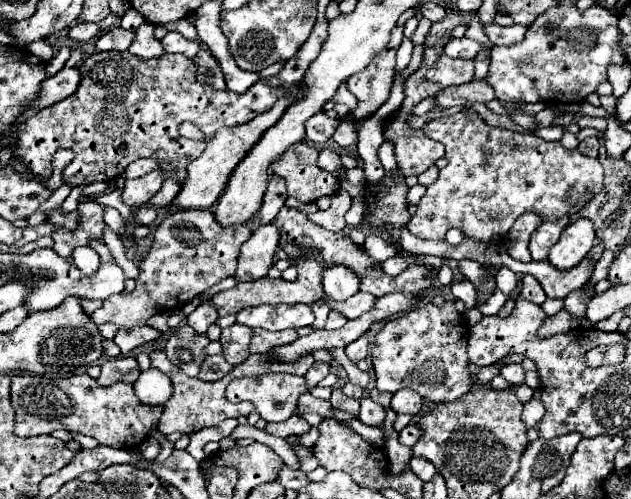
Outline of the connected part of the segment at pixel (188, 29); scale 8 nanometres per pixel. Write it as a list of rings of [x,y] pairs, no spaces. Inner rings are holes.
[[[184,18],[184,20],[176,20],[176,22],[168,22],[168,24],[160,24],[160,26],[164,26],[166,30],[180,32],[182,36],[186,36],[186,38],[190,38],[190,40],[196,40],[196,38],[198,38],[194,24],[190,24],[186,18]]]

